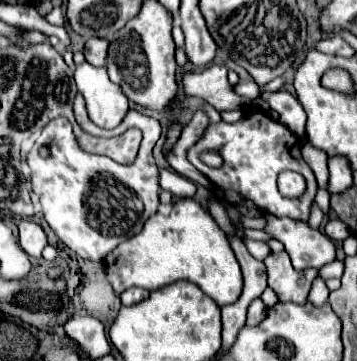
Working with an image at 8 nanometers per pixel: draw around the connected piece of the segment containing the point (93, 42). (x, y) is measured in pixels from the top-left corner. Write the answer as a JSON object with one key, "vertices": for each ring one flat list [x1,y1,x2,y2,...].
{"vertices":[[91,38,87,40,85,48,83,48,83,54,85,54,85,60,93,66,105,66,105,56,107,56,107,46,109,42,103,40,103,38]]}

